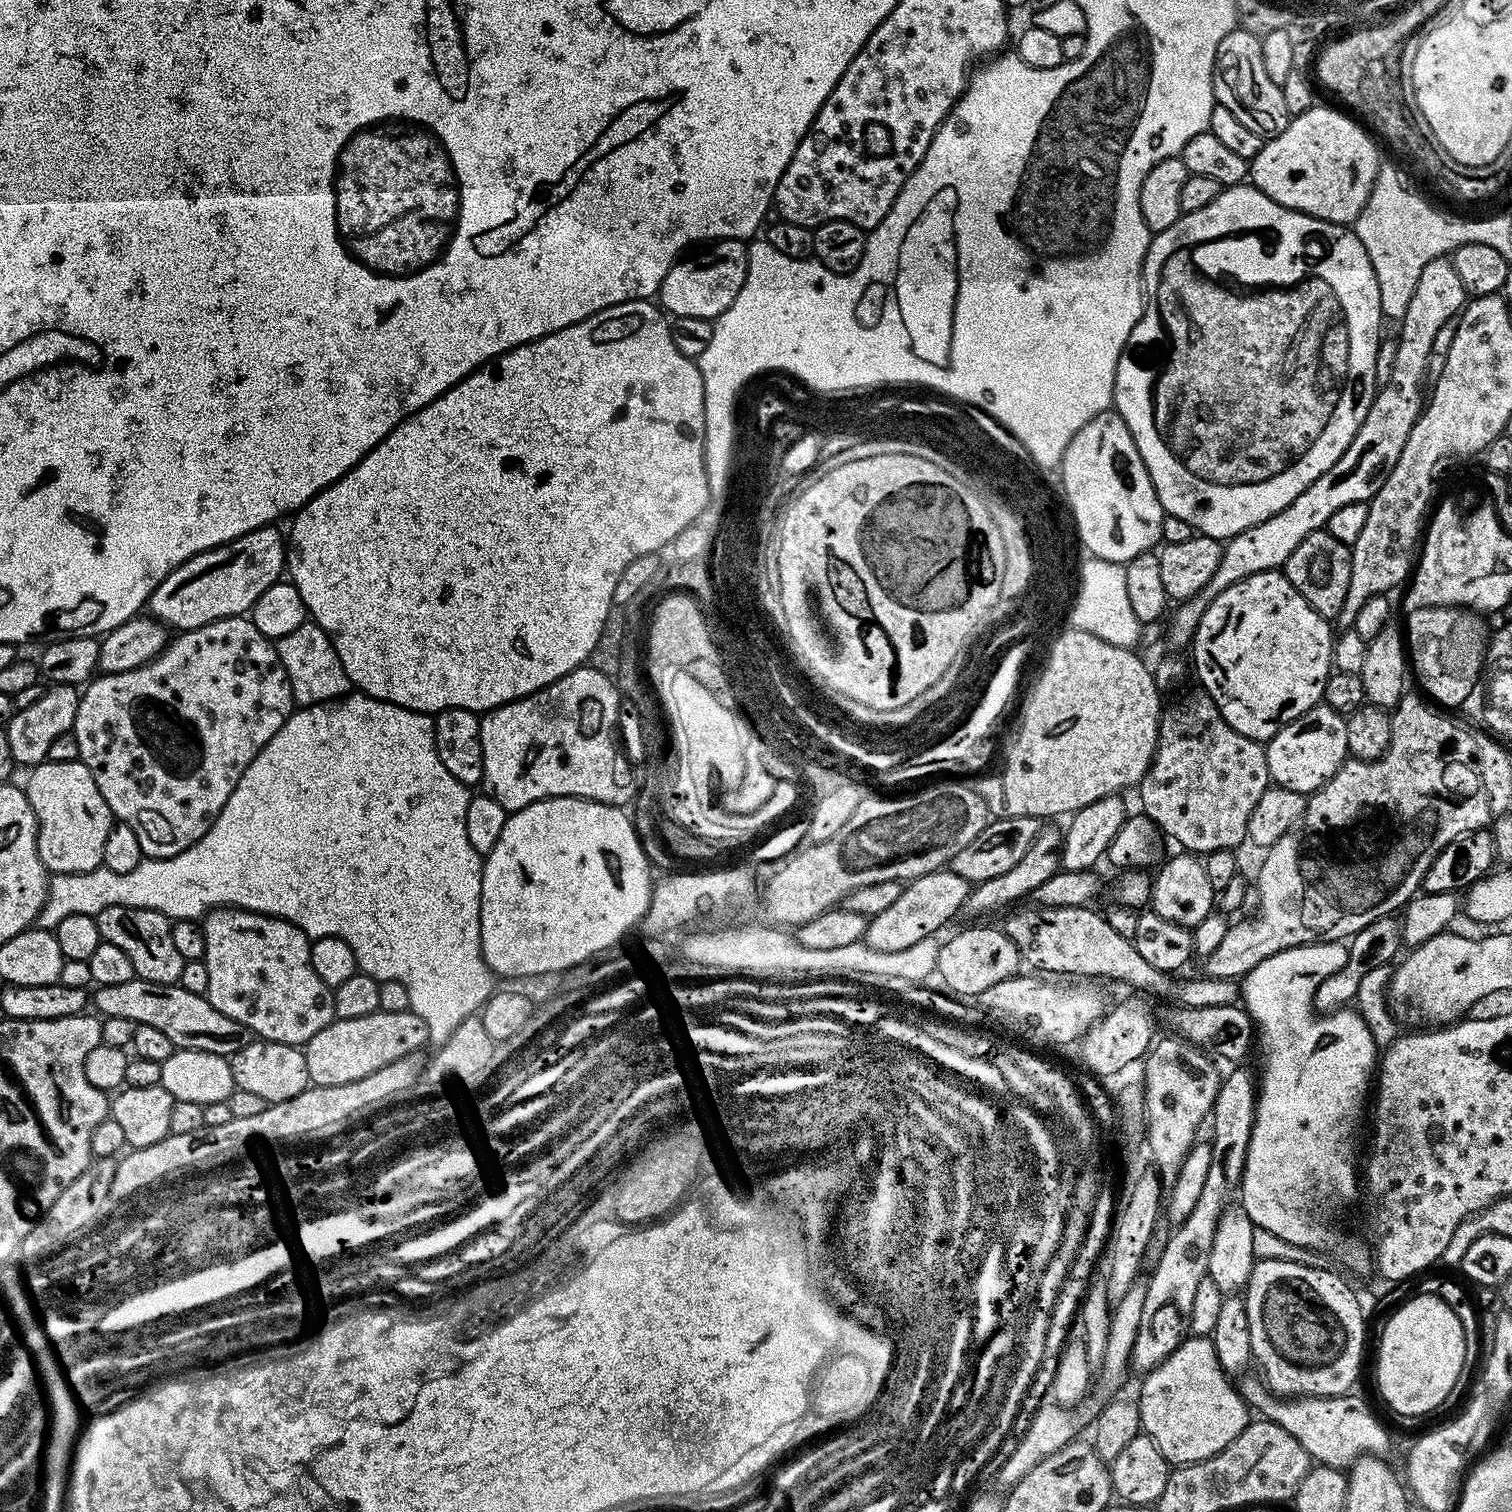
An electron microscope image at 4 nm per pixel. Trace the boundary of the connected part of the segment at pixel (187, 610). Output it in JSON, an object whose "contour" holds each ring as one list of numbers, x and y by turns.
{"contour":[[269,526,250,530,250,534,242,534,228,544,219,544,217,548,199,552,194,558,182,562,152,591,152,597,146,605,151,619,160,621,172,630,187,630,201,628,222,618,248,614,258,598,285,575,286,536,278,529,279,527]]}

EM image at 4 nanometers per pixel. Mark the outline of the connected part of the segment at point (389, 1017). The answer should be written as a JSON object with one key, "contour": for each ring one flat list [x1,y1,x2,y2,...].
{"contour":[[379,1011,366,1014,366,1018,335,1019,330,1026,318,1030,314,1038,303,1045,309,1081,315,1086,338,1086,346,1082,358,1082,382,1066,401,1060,403,1056,416,1054,423,1044,427,1045,428,1027,422,1018,411,1012,386,1014]]}

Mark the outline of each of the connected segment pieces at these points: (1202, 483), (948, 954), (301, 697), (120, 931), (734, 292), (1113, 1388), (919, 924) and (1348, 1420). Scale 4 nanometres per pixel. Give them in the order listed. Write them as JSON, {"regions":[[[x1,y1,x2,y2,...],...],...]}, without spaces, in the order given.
{"regions":[[[1245,182,1225,187,1218,194,1218,198,1214,198,1214,202,1210,202,1210,206,1202,206,1202,210,1185,212,1180,215,1178,222,1174,222,1174,226,1170,226,1170,230,1155,233,1148,243,1148,253,1144,259,1144,313,1140,315,1140,321,1136,323,1134,330,1130,330,1130,338,1118,358,1112,398,1114,411,1126,422,1126,426,1134,438,1134,442,1138,446,1138,454,1150,474,1150,482,1154,482,1154,490,1158,494,1160,505,1164,507,1165,513,1174,518,1182,518,1182,522,1190,522,1190,526,1199,535,1212,536,1214,539,1224,542,1258,522,1266,522,1266,518,1270,518,1274,514,1278,514,1278,510,1290,506,1290,502,1294,502,1294,498,1298,498,1298,494,1302,494,1302,490,1306,490,1306,486,1310,486,1310,482,1314,482,1322,474,1326,474,1326,470,1330,470,1330,466,1334,466,1334,462,1338,462,1338,458,1342,458,1346,446,1350,446,1350,442,1354,442,1354,434,1358,434,1358,430,1376,397,1378,387,1375,380,1375,358,1378,357,1382,339,1380,320,1382,321,1382,313,1378,298,1378,278,1374,274,1374,266,1370,266,1366,246,1362,246,1355,231,1342,224,1331,224,1325,220,1307,216,1304,212,1296,212,1293,208,1283,208,1281,204,1259,192,1251,183]],[[999,927,964,928,941,943,935,971,944,979,947,991,961,998,976,998,990,986,1017,975,1021,968,1018,946]],[[305,622,290,634,277,639,275,645,278,658,282,658,282,666,286,666,286,674,292,687,292,698,297,705,321,704,349,695,350,685,346,670,342,670,342,662,338,662,332,639,318,625]],[[106,906,106,910,95,917,101,941,118,946,118,950,124,951,126,958,130,958,134,965,137,977,162,984,175,984,179,981,185,961,174,946,173,921,168,917,158,910,130,906]],[[718,240,701,256,681,258,662,278,658,304,669,317,706,318,715,321,738,298,748,273,748,244,742,240]],[[1138,1277,1128,1288,1126,1294,1122,1296,1122,1300,1113,1305,1106,1352,1104,1352,1103,1362,1097,1371,1095,1384,1089,1389,1089,1392,1071,1408,1060,1406,1050,1400,1045,1401,1045,1404,1039,1408,1038,1413,1034,1416,1034,1421,1031,1422,1030,1428,1026,1432,1025,1438,1022,1438,1022,1442,1018,1444,1018,1449,1014,1450,1013,1457,1006,1462,1005,1466,1002,1466,1002,1470,999,1471,996,1477,996,1482,1004,1486,1004,1489,1011,1489,1018,1481,1021,1481,1042,1458,1056,1453,1072,1439,1077,1439,1081,1435,1080,1429,1091,1427,1105,1405,1121,1393,1119,1391,1128,1376,1128,1372,1130,1373,1133,1346,1138,1326,1140,1326,1147,1284,1148,1281,1145,1277]],[[941,870,931,872,930,874,922,874,916,880,907,881,903,885,901,894,896,902,891,903,878,915,871,917,868,922,868,929,864,935,863,943,878,951,900,951,905,950,908,946,913,946,927,936,936,936,939,928,943,924,948,924,957,915,961,915,964,903,968,897,970,885,966,878,958,878,958,874,954,874,951,870]],[[1259,1375,1239,1377,1238,1391,1249,1409,1256,1408,1265,1420,1273,1420,1286,1434,1294,1434,1313,1461,1341,1470,1351,1469,1362,1456,1387,1457,1392,1444,1388,1441,1388,1432,1367,1412,1360,1408,1356,1394,1346,1396,1298,1396,1295,1398,1277,1398,1269,1392]]]}

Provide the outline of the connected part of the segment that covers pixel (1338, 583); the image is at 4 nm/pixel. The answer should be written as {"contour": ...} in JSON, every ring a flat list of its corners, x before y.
{"contour":[[1321,530,1310,534,1298,545,1294,554,1286,558,1282,571,1294,590,1298,590,1298,594,1302,594,1302,598,1306,598,1306,602,1310,602,1314,610,1318,610,1318,614,1325,618,1334,618,1346,602,1346,590,1350,590,1351,561,1351,547,1338,542,1334,534]]}

